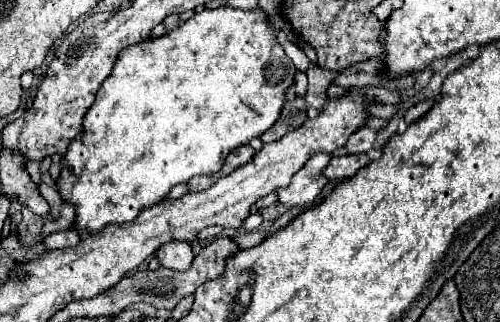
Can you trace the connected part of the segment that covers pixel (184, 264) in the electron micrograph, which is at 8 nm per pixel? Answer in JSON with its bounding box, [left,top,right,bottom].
[157,242,193,272]

